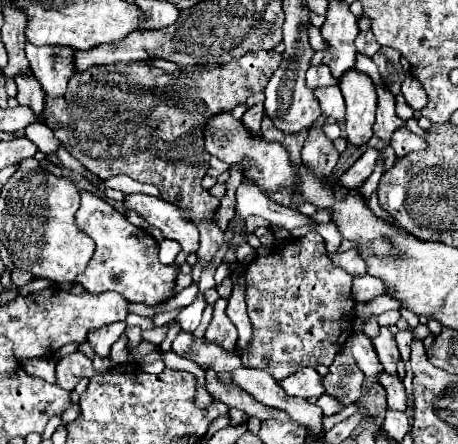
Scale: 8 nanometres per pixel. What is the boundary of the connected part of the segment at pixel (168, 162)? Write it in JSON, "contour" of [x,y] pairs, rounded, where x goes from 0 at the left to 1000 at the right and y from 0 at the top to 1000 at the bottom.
{"contour":[[[568,113],[533,122],[528,131],[467,158],[397,158],[393,167],[362,167],[354,153],[328,153],[319,144],[218,144],[192,153],[188,162],[162,167],[135,221],[100,221],[96,279],[118,297],[131,324],[144,329],[144,338],[214,401],[231,405],[258,392],[275,392],[288,405],[336,414],[349,428],[354,450],[376,455],[397,473],[410,473],[415,495],[437,518],[432,577],[445,599],[454,599],[467,568],[489,545],[489,523],[472,509],[472,473],[480,464],[480,450],[441,423],[441,401],[450,396],[459,365],[454,342],[445,342],[441,288],[450,270],[472,252],[502,252],[520,234],[537,230],[541,216],[576,203],[590,171],[607,158],[611,140],[616,122],[598,113]]]}

